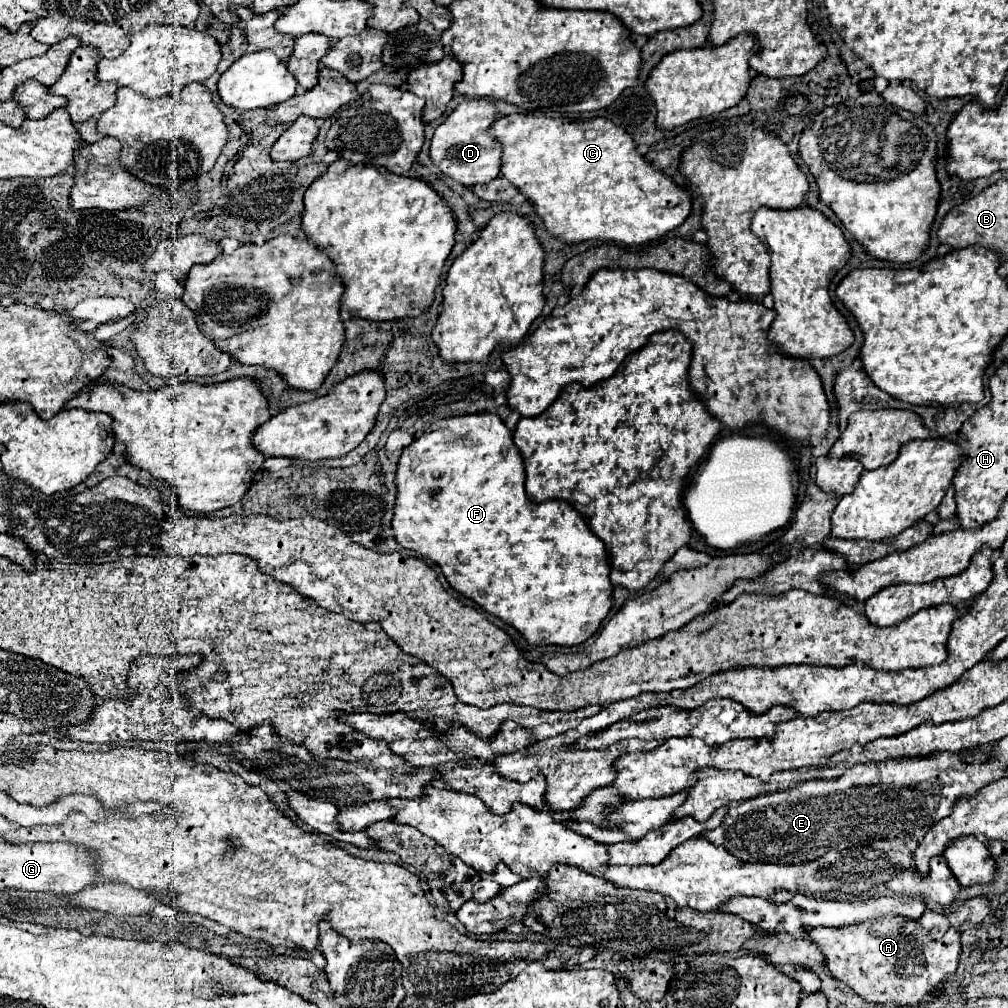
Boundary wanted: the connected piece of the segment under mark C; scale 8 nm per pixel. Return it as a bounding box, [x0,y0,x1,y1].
[489,113,691,246]

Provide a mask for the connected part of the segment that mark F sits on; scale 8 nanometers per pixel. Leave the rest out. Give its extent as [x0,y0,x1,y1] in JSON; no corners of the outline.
[391,412,613,646]

